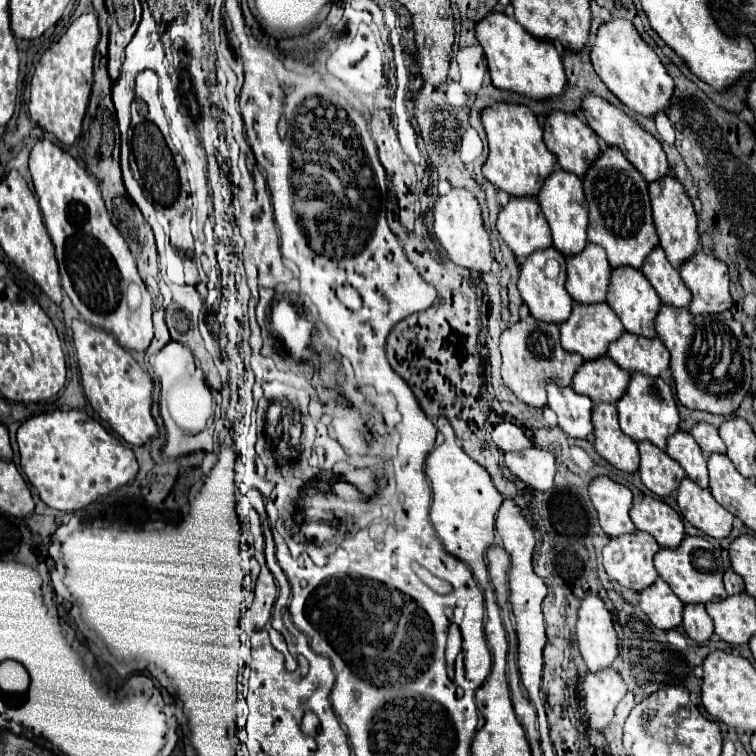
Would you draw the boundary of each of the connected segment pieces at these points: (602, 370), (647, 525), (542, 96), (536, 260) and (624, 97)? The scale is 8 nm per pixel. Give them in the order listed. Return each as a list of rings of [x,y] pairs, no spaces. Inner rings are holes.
[[[602,356],[592,362],[584,362],[582,368],[576,372],[572,380],[572,388],[576,394],[584,394],[592,398],[592,402],[610,402],[616,404],[626,388],[628,388],[630,376],[628,372],[620,370],[612,358]]]
[[[646,496],[630,510],[636,530],[648,532],[662,548],[678,548],[684,540],[684,524],[680,516],[660,498]]]
[[[498,12],[488,14],[476,26],[476,38],[480,46],[484,48],[490,78],[498,90],[518,92],[532,100],[548,100],[548,98],[564,94],[566,74],[564,74],[562,58],[556,52],[554,44],[536,40],[514,18],[506,14],[498,14]]]
[[[548,248],[548,250],[540,250],[536,254],[532,254],[522,266],[520,266],[520,280],[518,280],[518,290],[522,294],[524,304],[530,308],[530,314],[540,320],[540,322],[548,322],[548,324],[562,324],[570,312],[572,312],[572,298],[566,292],[566,262],[564,256],[556,250],[556,248]],[[554,258],[560,262],[560,274],[556,278],[548,278],[544,272],[546,262]]]
[[[612,18],[610,22],[602,24],[596,34],[596,44],[590,58],[600,80],[630,110],[652,118],[658,112],[666,112],[670,106],[674,82],[662,66],[658,54],[640,38],[632,22],[624,18]]]

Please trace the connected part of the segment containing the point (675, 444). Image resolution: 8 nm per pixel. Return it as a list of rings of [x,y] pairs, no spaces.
[[[676,432],[672,438],[668,438],[666,452],[686,470],[686,476],[690,480],[694,480],[702,488],[708,488],[706,456],[688,432]]]

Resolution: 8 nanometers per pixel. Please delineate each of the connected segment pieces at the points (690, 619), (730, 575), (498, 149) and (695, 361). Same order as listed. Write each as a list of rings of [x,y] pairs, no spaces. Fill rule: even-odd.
[[[690,604],[690,606],[684,608],[682,626],[684,626],[686,636],[690,636],[698,644],[710,640],[710,636],[714,634],[712,618],[708,618],[708,612],[702,604]]]
[[[726,570],[726,574],[724,574],[724,586],[726,586],[728,596],[744,592],[744,582],[742,582],[742,578],[734,570]]]
[[[492,104],[482,110],[482,124],[488,136],[488,160],[482,168],[484,178],[508,196],[538,196],[544,180],[556,170],[556,156],[542,140],[542,128],[528,106],[522,104]]]
[[[662,306],[656,316],[656,334],[670,352],[670,370],[676,396],[690,410],[732,416],[750,392],[750,352],[742,324],[726,310],[722,314],[694,316],[688,310]]]

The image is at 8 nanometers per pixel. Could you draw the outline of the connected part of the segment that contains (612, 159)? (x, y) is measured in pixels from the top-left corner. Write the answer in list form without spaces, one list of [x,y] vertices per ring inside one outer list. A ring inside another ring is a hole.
[[[604,148],[600,158],[590,166],[582,184],[590,208],[588,240],[606,250],[612,268],[632,266],[640,270],[644,258],[658,246],[658,234],[652,222],[648,198],[648,182],[644,182],[640,172],[628,164],[618,148]]]

